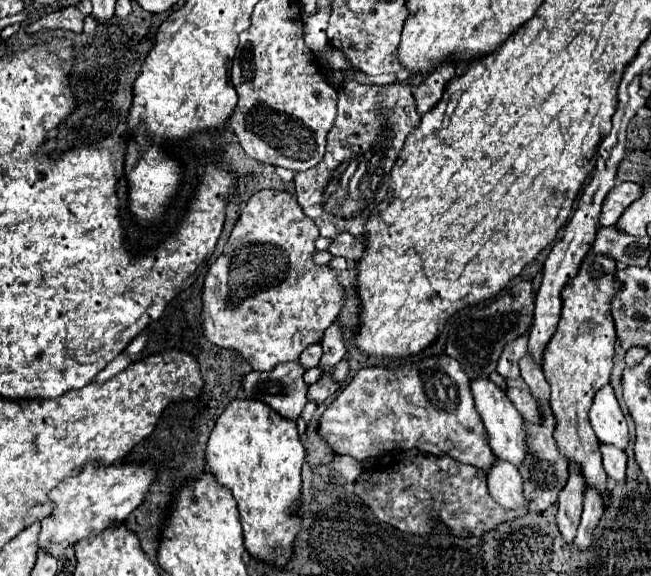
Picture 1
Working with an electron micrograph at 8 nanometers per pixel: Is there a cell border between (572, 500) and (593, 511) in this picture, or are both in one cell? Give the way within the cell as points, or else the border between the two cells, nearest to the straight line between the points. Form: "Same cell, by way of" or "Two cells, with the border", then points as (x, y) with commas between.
Two cells, with the border (574, 542), (574, 539), (577, 535), (578, 525), (580, 524), (580, 519), (583, 513), (584, 493), (585, 488), (587, 486)

